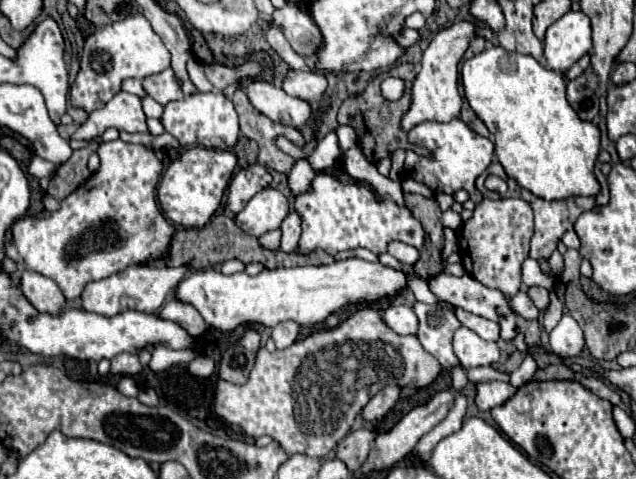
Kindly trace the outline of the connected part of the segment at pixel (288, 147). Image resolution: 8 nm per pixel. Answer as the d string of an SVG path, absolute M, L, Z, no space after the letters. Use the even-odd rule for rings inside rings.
M278 137L278 139L276 139L276 145L278 145L284 153L288 153L288 155L292 155L292 157L308 157L310 151L316 147L316 141L312 139L312 141L308 141L308 145L306 145L304 149L298 149L292 142L286 141L284 137Z

